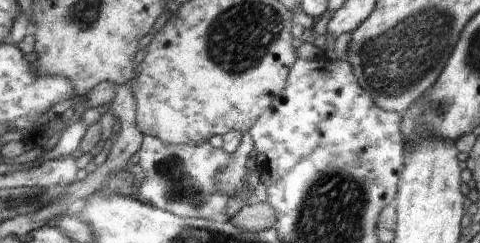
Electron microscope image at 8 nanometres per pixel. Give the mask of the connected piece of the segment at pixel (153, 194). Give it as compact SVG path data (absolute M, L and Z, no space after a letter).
M143 135L138 151L139 164L144 170L138 195L156 208L171 212L180 218L214 218L227 214L229 196L216 188L218 174L230 160L222 147L215 149L209 142L197 145L164 144L160 138Z

